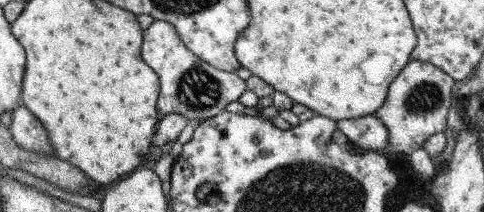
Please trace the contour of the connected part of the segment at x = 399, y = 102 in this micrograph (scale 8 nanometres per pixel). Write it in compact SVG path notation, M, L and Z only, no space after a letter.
M409 61L390 82L382 106L374 118L382 122L388 134L388 147L393 153L408 157L418 150L432 134L446 130L446 114L450 110L452 90L457 86L445 72L422 61Z

